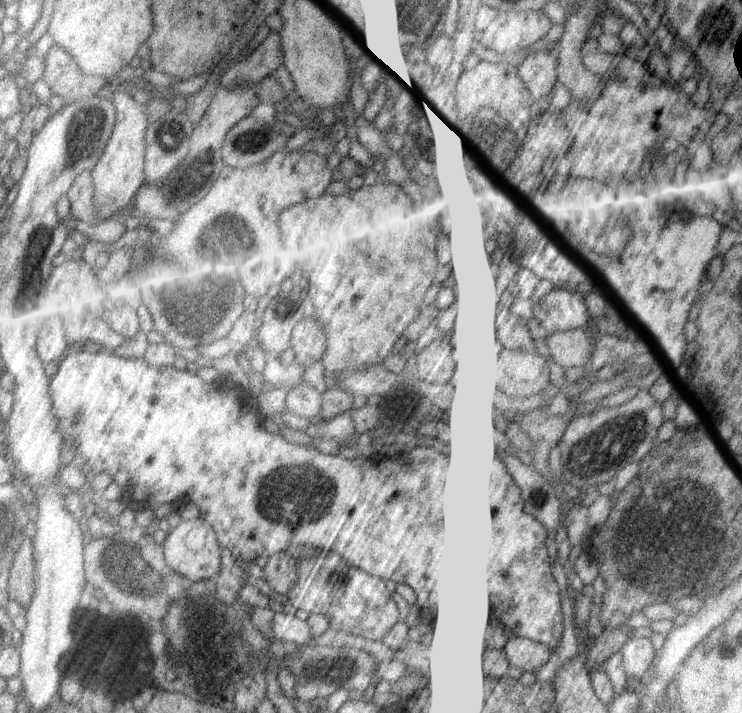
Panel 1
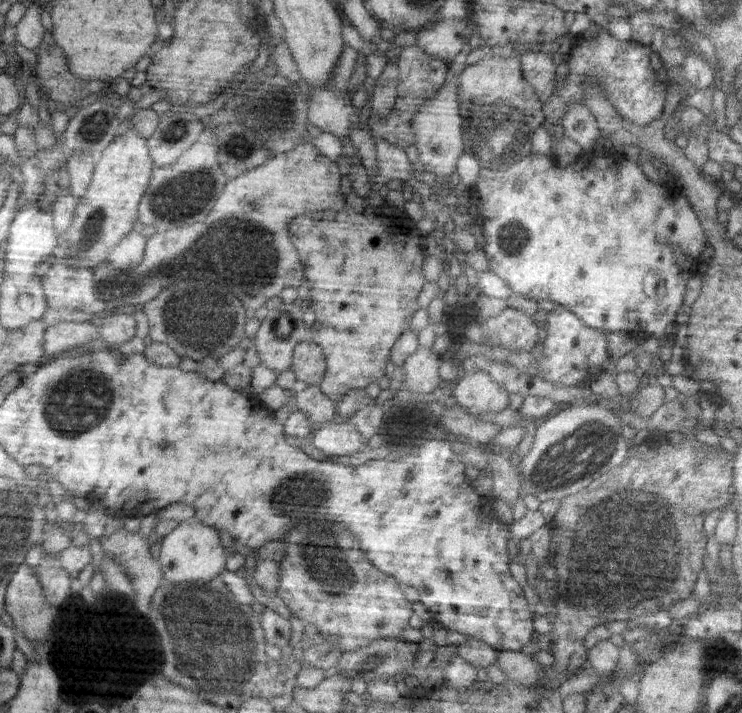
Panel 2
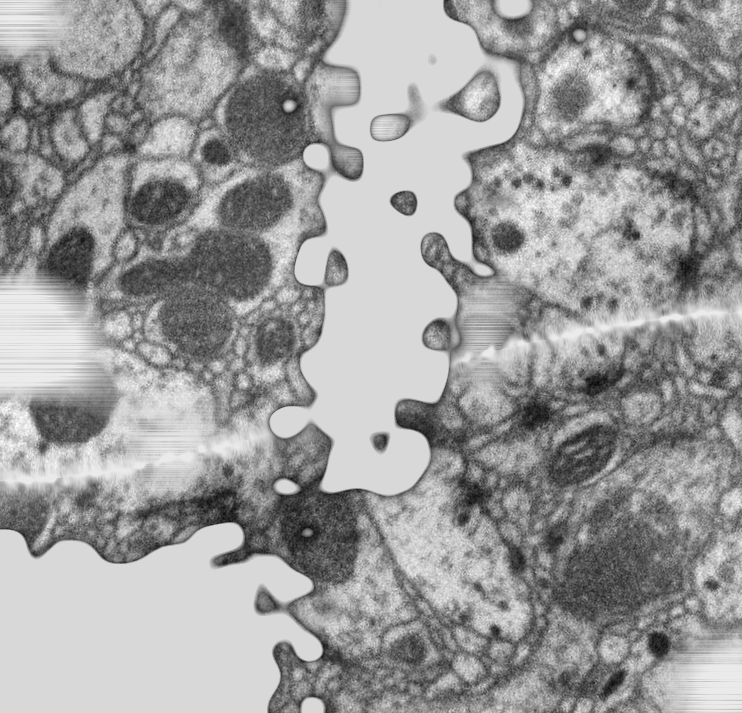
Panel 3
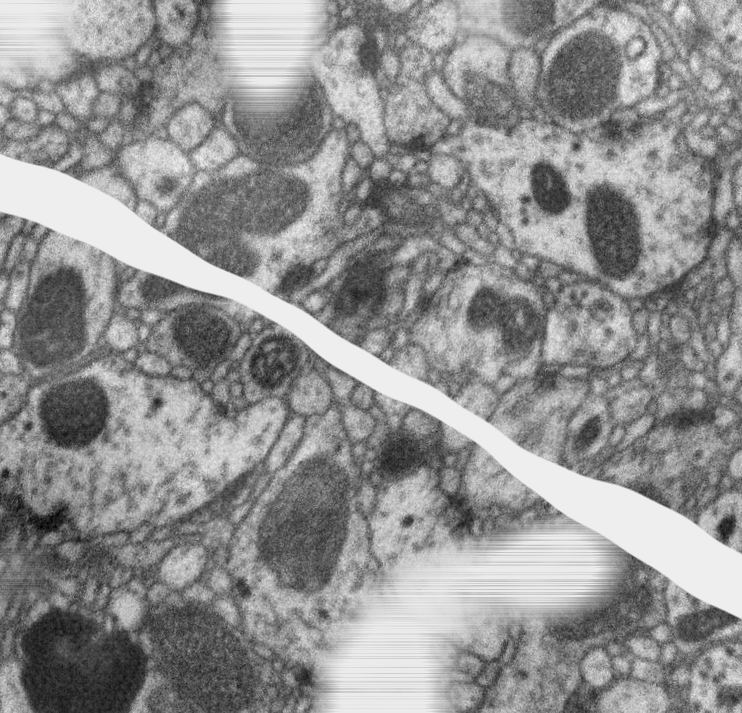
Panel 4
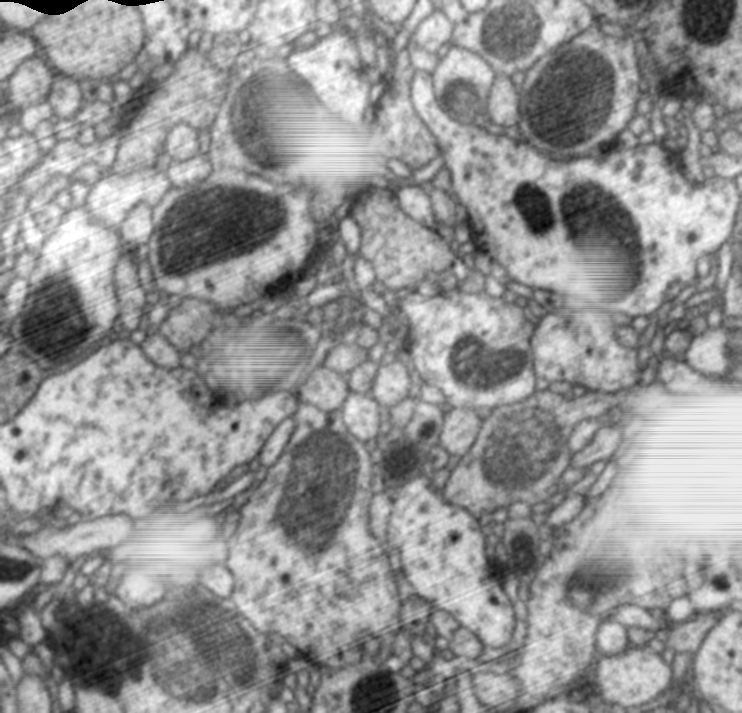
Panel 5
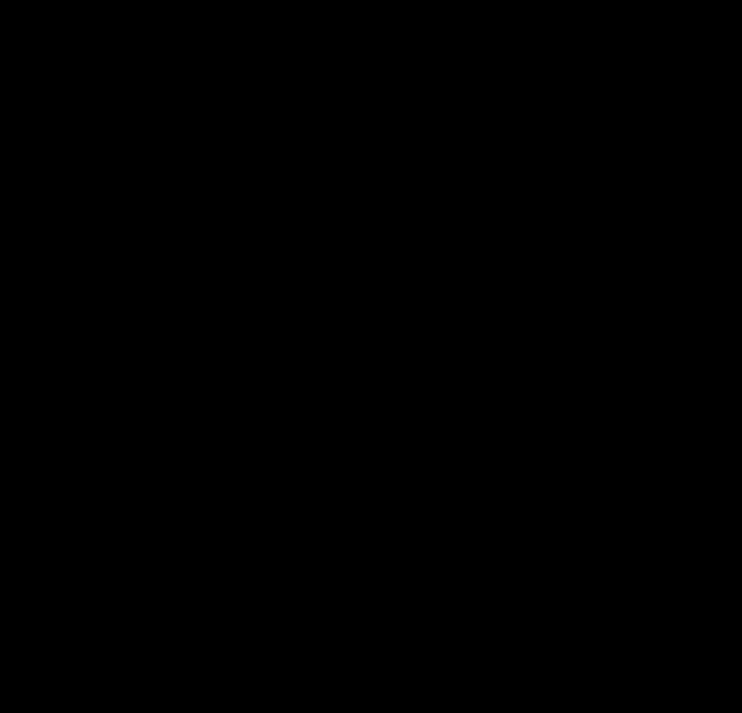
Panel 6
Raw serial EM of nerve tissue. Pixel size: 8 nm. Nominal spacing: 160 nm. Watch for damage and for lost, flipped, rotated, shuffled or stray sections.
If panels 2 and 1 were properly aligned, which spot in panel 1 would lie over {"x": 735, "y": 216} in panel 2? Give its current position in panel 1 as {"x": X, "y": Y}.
{"x": 741, "y": 223}

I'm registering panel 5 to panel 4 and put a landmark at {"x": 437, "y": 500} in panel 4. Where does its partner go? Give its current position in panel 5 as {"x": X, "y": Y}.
{"x": 441, "y": 492}

